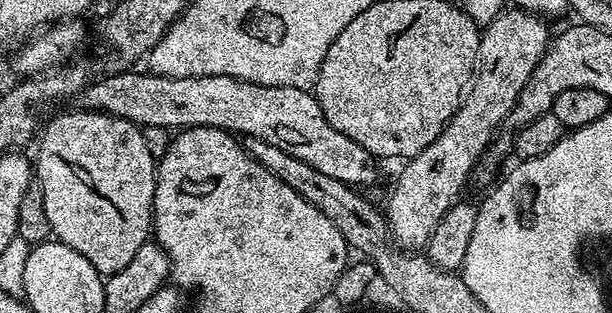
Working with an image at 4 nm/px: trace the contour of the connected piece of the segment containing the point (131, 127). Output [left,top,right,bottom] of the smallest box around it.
[36,108,156,276]

